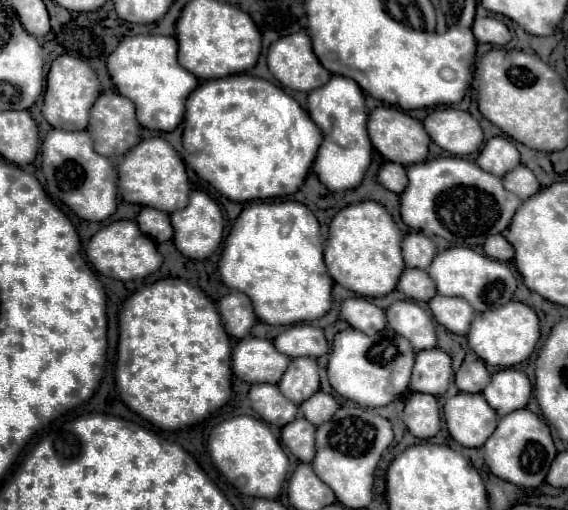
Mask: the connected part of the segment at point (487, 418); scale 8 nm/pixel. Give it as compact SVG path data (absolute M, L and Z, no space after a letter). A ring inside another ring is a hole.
M480 393L454 395L444 403L444 417L452 439L464 447L482 447L498 423L496 411Z

